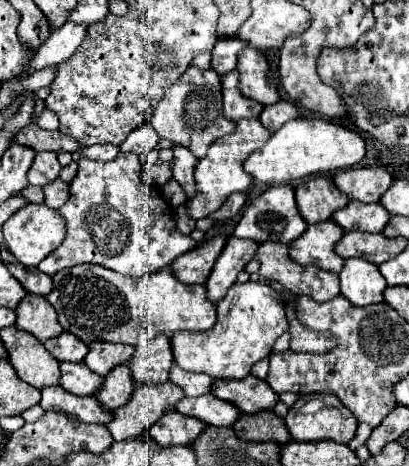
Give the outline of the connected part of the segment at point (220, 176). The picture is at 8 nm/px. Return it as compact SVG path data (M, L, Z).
M242 119L236 123L236 129L234 133L218 139L208 155L204 159L198 161L196 165L196 195L194 199L188 199L186 201L186 209L188 209L188 217L192 219L204 219L208 215L212 215L214 211L218 211L218 207L222 207L222 203L228 199L230 193L236 193L236 191L248 191L248 187L252 185L252 177L242 169L242 163L246 161L246 157L250 153L254 153L258 147L262 147L268 139L270 139L270 131L266 127L262 127L260 119Z

